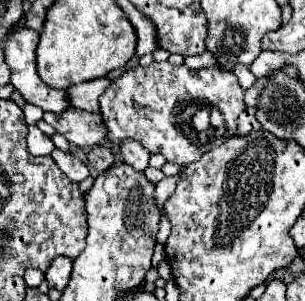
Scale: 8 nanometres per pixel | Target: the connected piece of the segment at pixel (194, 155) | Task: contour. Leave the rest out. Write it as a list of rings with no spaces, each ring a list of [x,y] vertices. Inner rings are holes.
[[[153,61],[149,67],[133,67],[125,71],[119,79],[111,83],[111,87],[101,95],[101,115],[103,123],[109,129],[109,141],[121,143],[123,139],[137,139],[147,147],[149,153],[161,153],[169,163],[185,167],[197,161],[205,151],[225,143],[229,137],[235,135],[237,117],[245,109],[243,105],[243,91],[235,73],[223,71],[219,67],[205,67],[205,69],[189,69],[187,65],[171,65],[169,61],[157,63]],[[199,103],[201,107],[217,107],[225,117],[227,129],[223,137],[211,137],[205,143],[193,143],[185,133],[179,131],[177,113],[187,105]]]

